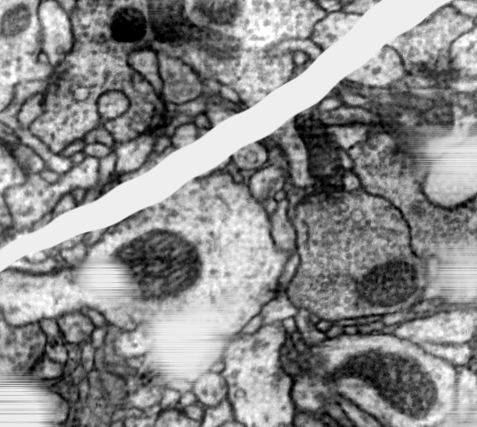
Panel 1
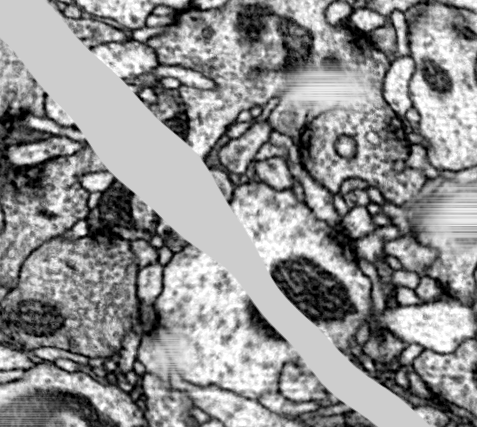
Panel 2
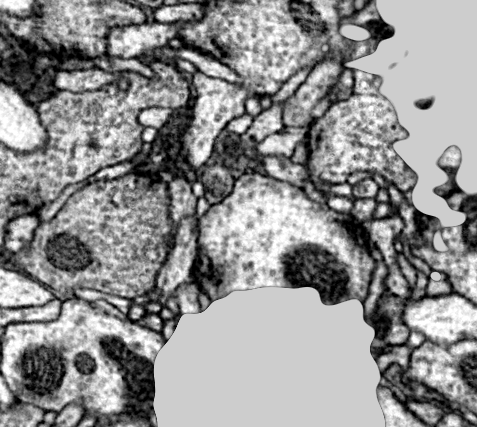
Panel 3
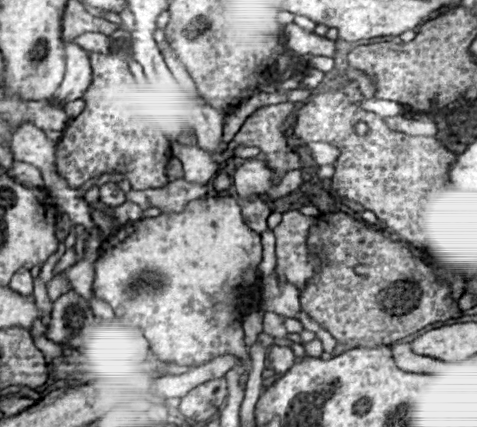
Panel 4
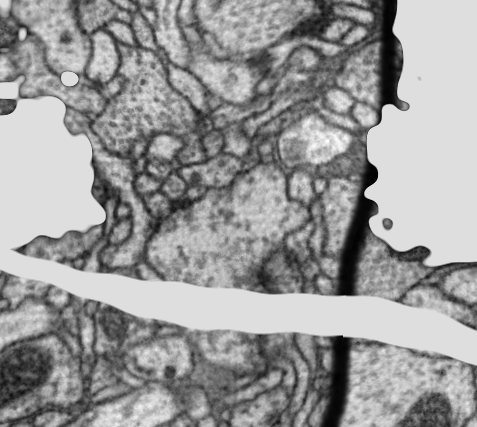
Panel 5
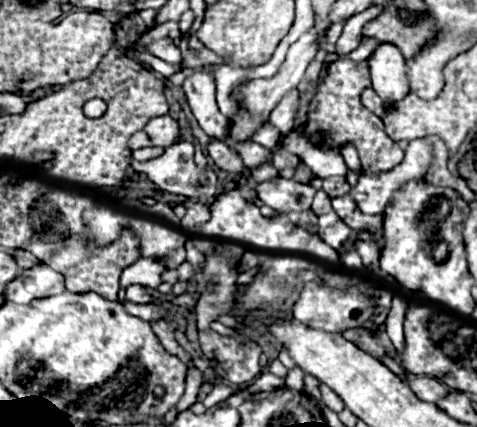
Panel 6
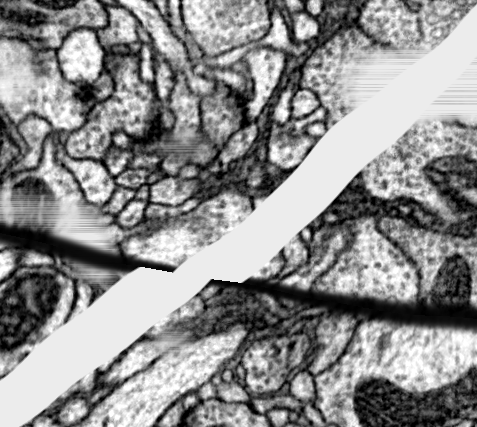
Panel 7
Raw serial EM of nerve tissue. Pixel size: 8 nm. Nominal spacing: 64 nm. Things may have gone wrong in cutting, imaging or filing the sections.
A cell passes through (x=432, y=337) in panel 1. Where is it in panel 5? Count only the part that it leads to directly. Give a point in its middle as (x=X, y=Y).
(x=476, y=284)

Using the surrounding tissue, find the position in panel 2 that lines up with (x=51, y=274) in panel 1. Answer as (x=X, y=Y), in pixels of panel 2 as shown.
(x=405, y=306)

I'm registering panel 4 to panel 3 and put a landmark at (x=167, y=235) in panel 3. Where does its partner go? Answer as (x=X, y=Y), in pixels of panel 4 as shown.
(x=298, y=268)

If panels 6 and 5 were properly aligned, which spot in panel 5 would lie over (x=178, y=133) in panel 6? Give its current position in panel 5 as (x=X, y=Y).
(x=321, y=101)

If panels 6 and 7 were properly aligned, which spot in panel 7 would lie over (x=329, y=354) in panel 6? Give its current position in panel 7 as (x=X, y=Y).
(x=176, y=367)

